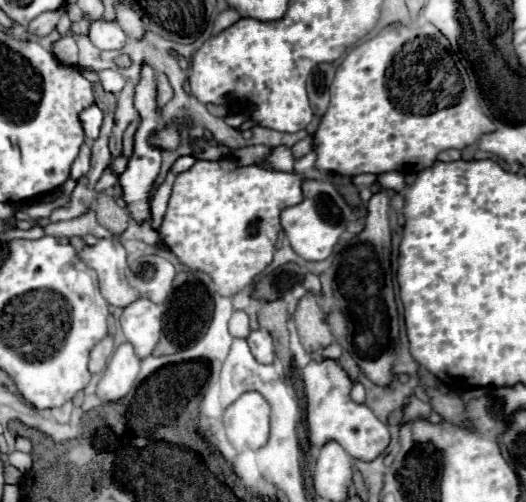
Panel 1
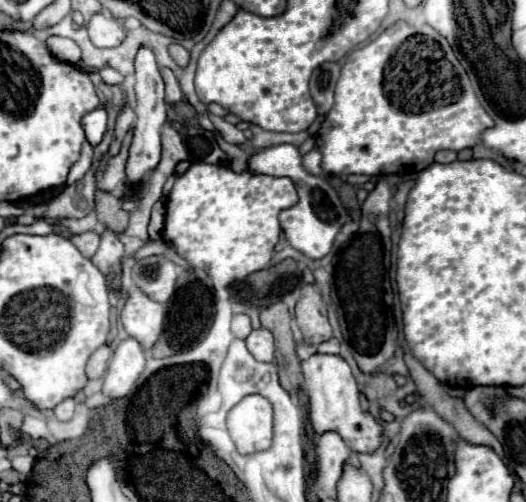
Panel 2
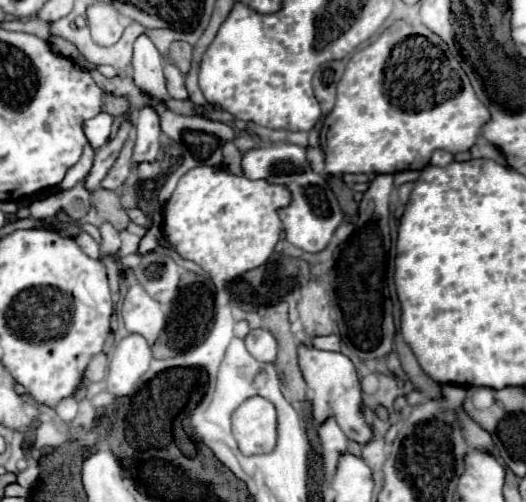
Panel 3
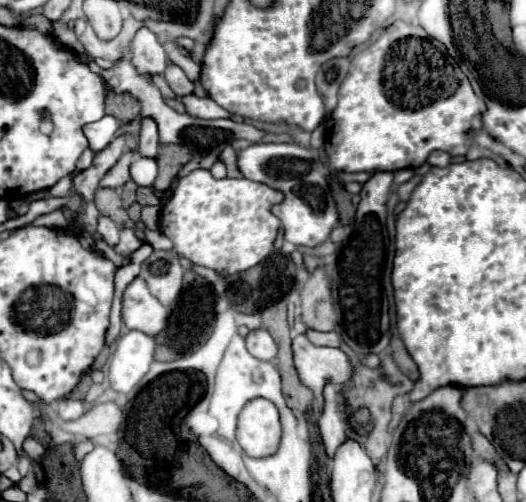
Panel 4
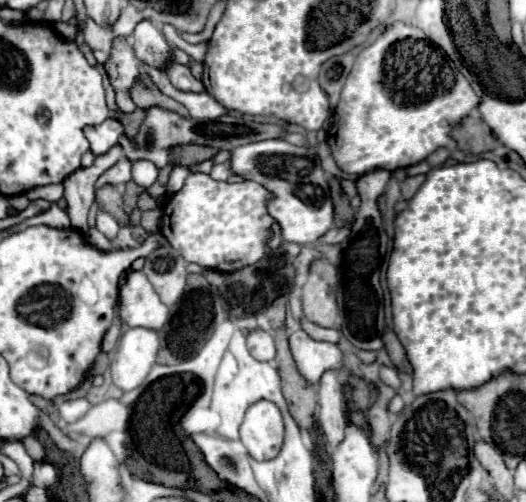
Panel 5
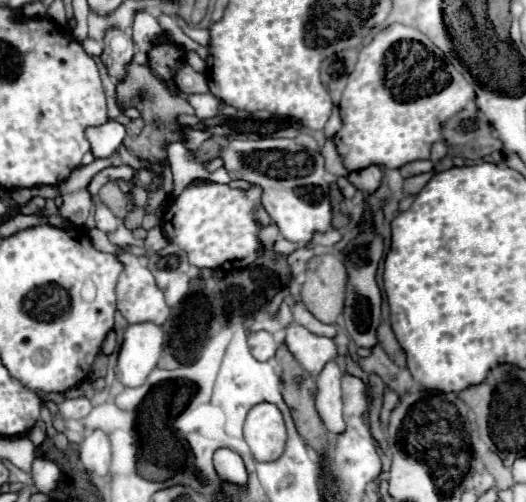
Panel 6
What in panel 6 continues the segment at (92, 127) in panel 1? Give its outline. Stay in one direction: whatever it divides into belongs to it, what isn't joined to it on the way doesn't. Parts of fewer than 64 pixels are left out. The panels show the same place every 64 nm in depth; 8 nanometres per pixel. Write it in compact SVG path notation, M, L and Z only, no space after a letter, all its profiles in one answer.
M106 122L96 128L88 128L86 138L92 146L94 158L108 158L112 156L124 142L126 130L120 122Z

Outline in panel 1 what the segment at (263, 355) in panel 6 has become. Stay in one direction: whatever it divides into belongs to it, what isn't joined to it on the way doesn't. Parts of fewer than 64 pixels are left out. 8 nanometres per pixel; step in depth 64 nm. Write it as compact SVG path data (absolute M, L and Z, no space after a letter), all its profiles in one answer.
M254 330L248 336L248 346L252 356L260 362L260 364L270 364L274 362L274 342L272 336L264 330Z

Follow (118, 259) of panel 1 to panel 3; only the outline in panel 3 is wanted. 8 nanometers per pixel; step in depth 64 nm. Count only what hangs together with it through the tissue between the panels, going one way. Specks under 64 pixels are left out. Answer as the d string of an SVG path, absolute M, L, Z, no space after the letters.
M104 222L104 224L100 226L100 234L102 234L102 248L100 248L100 254L102 254L102 256L116 254L118 248L120 248L118 230L116 230L110 222Z

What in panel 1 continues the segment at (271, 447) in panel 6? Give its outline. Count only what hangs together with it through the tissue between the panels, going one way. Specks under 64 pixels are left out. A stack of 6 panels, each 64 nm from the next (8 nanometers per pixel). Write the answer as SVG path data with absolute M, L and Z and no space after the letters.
M246 392L226 408L224 426L238 452L258 450L270 436L270 404L258 392Z

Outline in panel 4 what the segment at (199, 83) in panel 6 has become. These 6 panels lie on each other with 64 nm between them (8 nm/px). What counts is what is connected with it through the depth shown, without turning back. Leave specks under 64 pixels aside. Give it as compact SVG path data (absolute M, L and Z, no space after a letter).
M166 76L166 80L168 80L170 88L180 96L194 92L194 82L188 76Z

